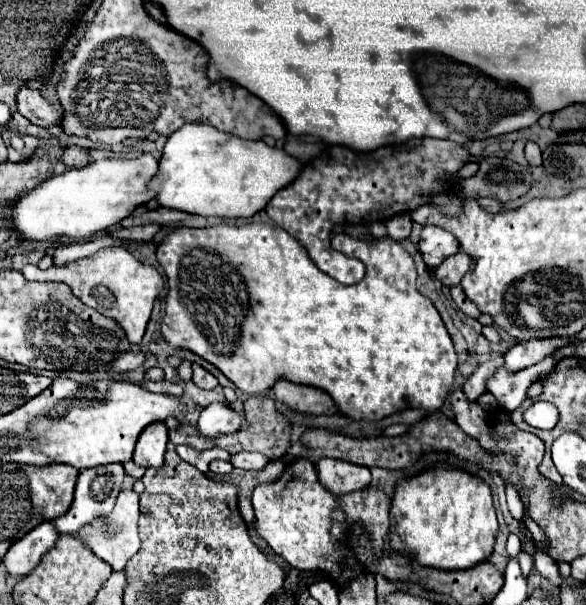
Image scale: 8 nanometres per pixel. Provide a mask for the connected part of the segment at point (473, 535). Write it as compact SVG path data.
M433 465L425 469L423 473L401 479L395 485L393 501L391 501L391 545L399 553L411 553L417 557L421 565L437 567L437 569L469 569L481 561L485 561L495 545L495 533L497 533L497 517L493 507L493 495L491 487L453 465Z

